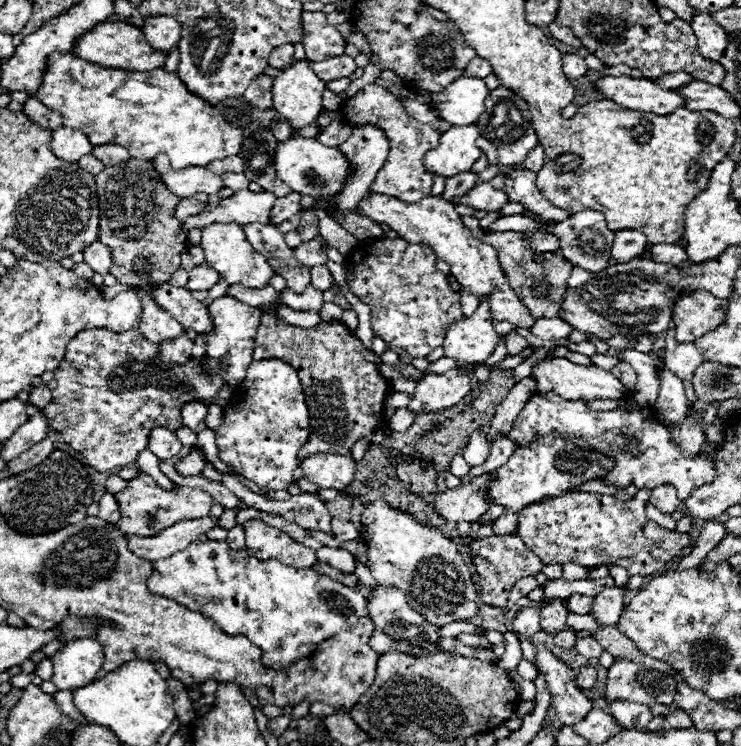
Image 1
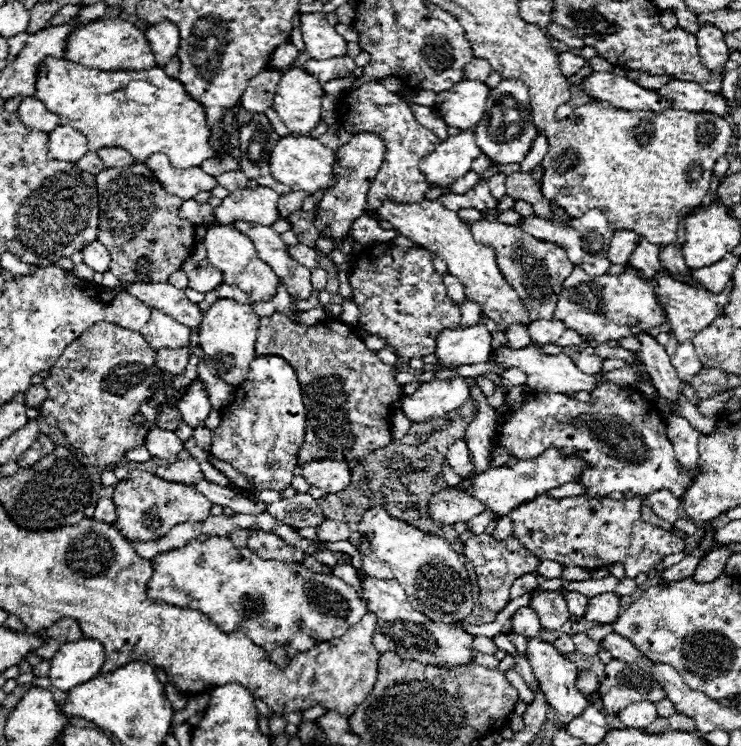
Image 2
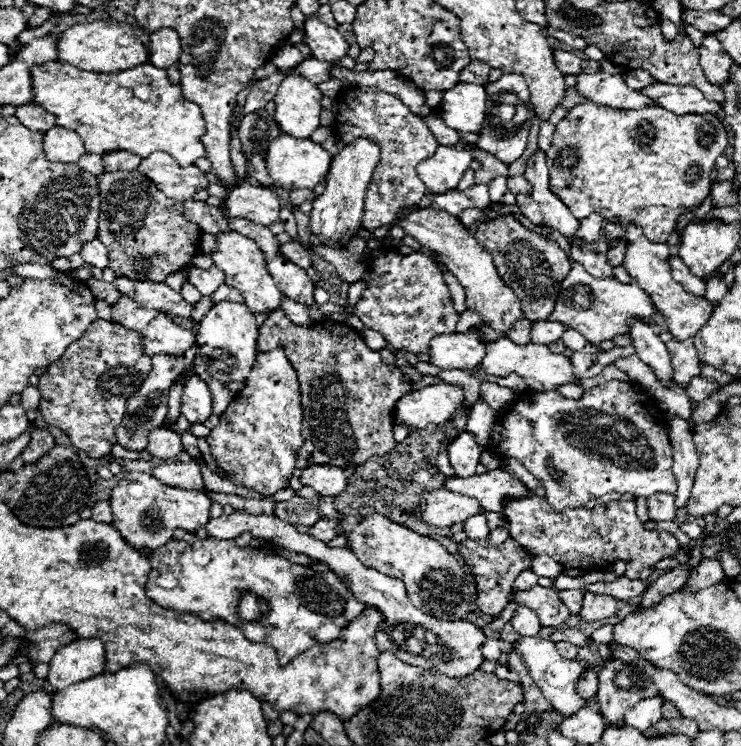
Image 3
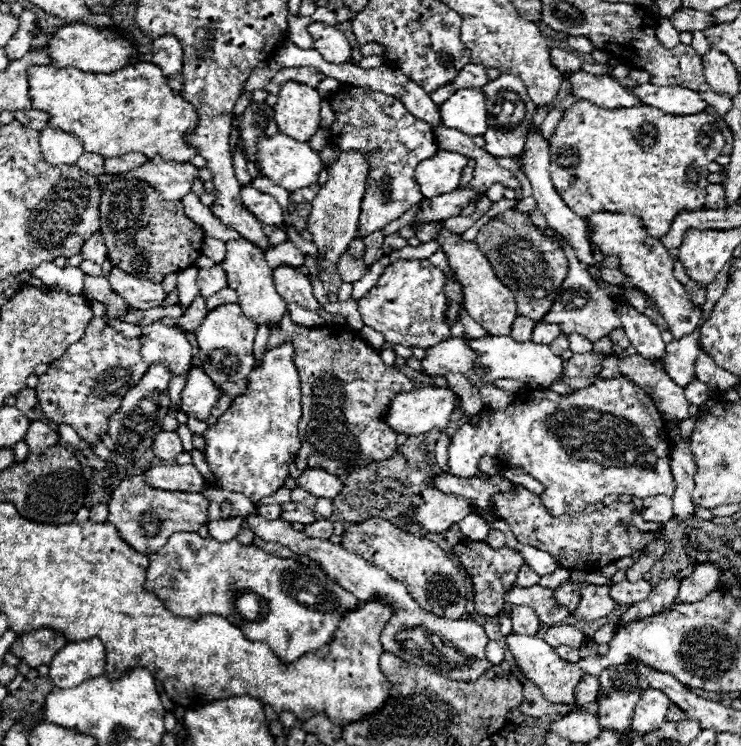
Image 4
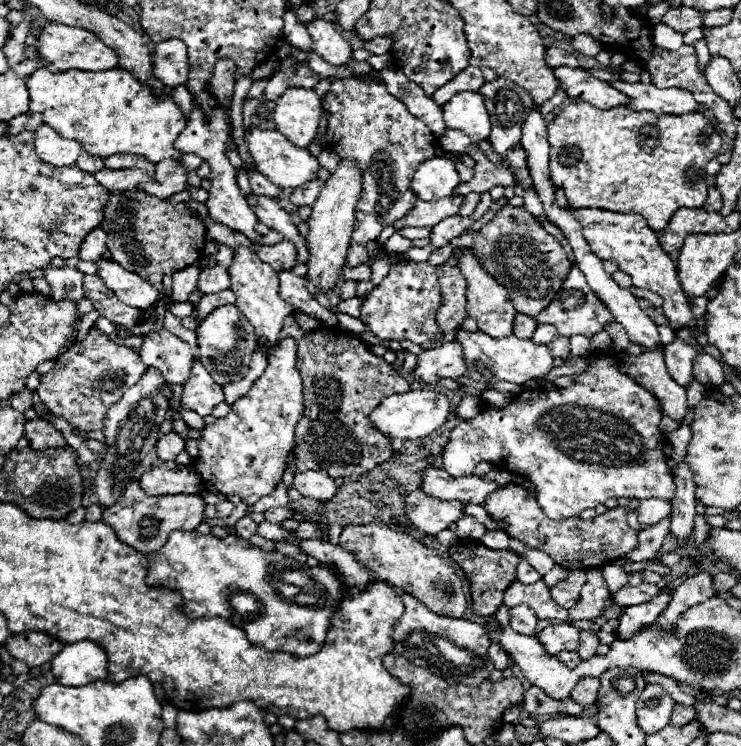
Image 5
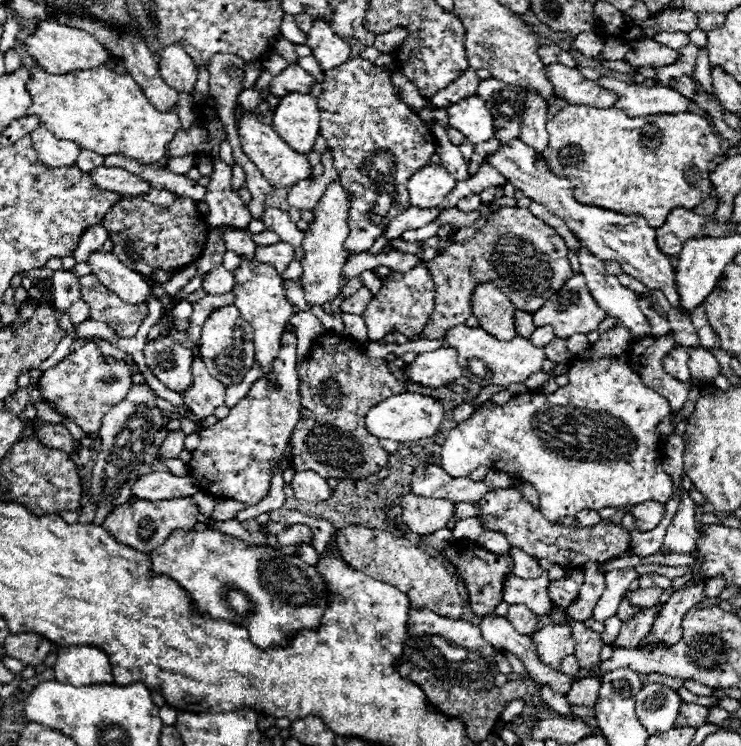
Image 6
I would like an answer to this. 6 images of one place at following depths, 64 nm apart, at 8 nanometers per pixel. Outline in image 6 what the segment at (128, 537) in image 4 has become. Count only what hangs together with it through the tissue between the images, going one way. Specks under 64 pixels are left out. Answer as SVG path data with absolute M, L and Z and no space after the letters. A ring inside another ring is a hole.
M132 496L126 502L126 506L118 506L106 516L104 528L120 544L126 544L138 552L148 554L150 550L158 548L166 540L166 536L170 536L170 532L174 532L178 528L194 528L196 522L198 522L198 506L194 504L194 500L190 496L162 500L162 502L148 502L148 500L138 500Z

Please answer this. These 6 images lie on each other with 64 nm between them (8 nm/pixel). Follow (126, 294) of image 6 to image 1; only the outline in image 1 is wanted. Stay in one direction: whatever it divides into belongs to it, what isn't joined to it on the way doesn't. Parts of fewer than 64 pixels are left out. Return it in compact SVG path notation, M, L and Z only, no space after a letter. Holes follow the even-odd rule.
M164 282L164 284L156 284L152 296L156 304L160 308L166 308L166 312L170 312L186 330L196 330L198 334L212 330L208 308L202 306L202 302L194 300L190 290L176 288Z

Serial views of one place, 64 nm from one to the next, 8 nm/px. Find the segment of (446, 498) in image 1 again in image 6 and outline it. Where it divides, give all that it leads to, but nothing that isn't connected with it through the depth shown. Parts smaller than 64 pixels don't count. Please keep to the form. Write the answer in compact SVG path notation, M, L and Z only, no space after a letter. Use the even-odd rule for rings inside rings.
M412 492L402 498L402 520L414 534L432 534L446 526L454 516L454 504L448 500L424 500Z

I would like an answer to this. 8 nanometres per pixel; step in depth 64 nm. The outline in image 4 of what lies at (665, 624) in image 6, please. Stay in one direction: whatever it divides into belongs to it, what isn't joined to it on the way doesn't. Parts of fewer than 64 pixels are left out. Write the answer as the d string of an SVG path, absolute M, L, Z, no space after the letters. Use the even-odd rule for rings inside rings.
M710 562L698 564L694 568L694 572L682 580L676 602L690 604L690 602L702 600L708 592L718 588L718 576L720 576L720 570L714 564L710 564Z

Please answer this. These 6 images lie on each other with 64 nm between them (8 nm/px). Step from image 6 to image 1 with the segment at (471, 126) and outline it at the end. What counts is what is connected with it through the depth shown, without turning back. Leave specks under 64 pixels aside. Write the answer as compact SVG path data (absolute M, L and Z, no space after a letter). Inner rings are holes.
M460 76L446 90L432 94L432 108L452 126L470 126L476 124L484 112L484 100L488 94L490 90L484 80Z

